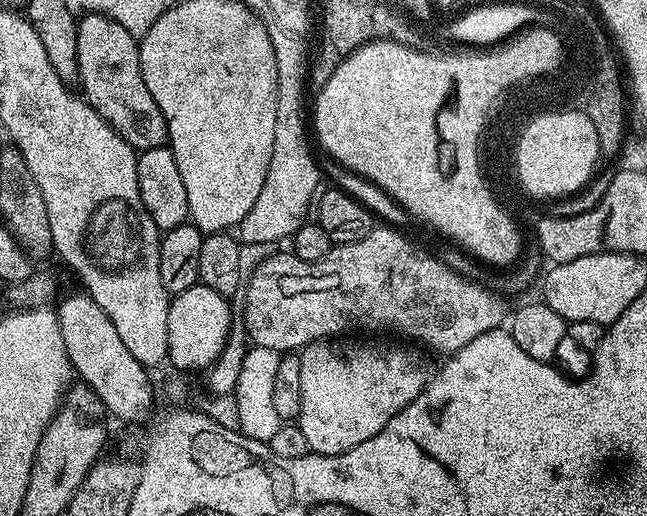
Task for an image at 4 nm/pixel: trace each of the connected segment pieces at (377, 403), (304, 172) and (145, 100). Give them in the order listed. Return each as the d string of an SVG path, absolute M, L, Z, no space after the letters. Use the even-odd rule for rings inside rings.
M329 338L307 344L299 353L302 366L302 410L298 423L306 437L309 453L318 456L337 456L362 446L378 434L428 385L430 371L424 361L425 353L415 347L403 348L400 344L363 344L360 338Z
M271 18L265 19L264 25L270 34L270 46L274 46L274 62L278 62L278 114L274 122L274 154L270 154L270 170L266 170L262 194L258 194L258 202L250 206L250 214L246 214L238 226L238 239L244 246L276 244L279 240L291 238L309 219L314 197L321 187L320 168L308 145L310 132L306 127L306 108L304 112L304 79L308 76L307 39L286 30Z
M97 12L81 15L76 29L78 88L90 107L137 153L165 147L168 144L166 118L162 110L158 110L158 102L150 98L146 82L142 82L137 37L132 36L126 26L118 26L114 18L106 18Z

